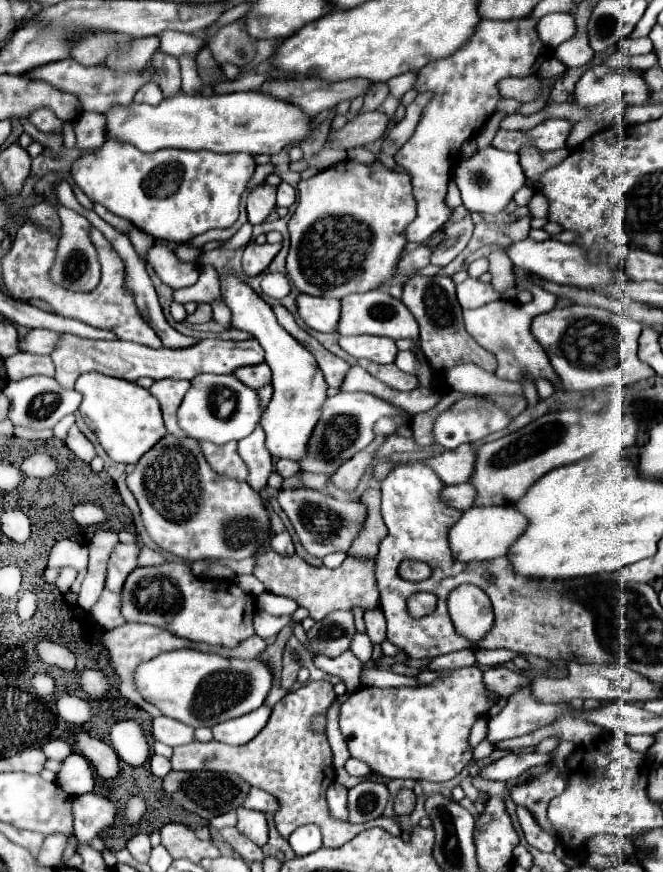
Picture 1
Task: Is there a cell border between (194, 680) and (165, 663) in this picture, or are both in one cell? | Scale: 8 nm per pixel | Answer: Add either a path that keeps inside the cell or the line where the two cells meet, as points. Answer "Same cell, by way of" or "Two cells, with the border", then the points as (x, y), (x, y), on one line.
Same cell, by way of (179, 674)

